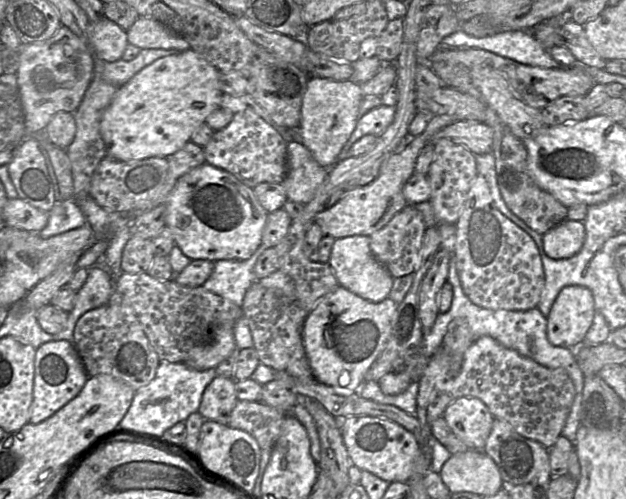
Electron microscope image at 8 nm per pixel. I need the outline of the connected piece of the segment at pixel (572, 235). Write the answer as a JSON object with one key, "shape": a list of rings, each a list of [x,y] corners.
{"shape":[[[566,219],[543,235],[547,256],[552,259],[567,259],[577,254],[585,241],[583,221]]]}

